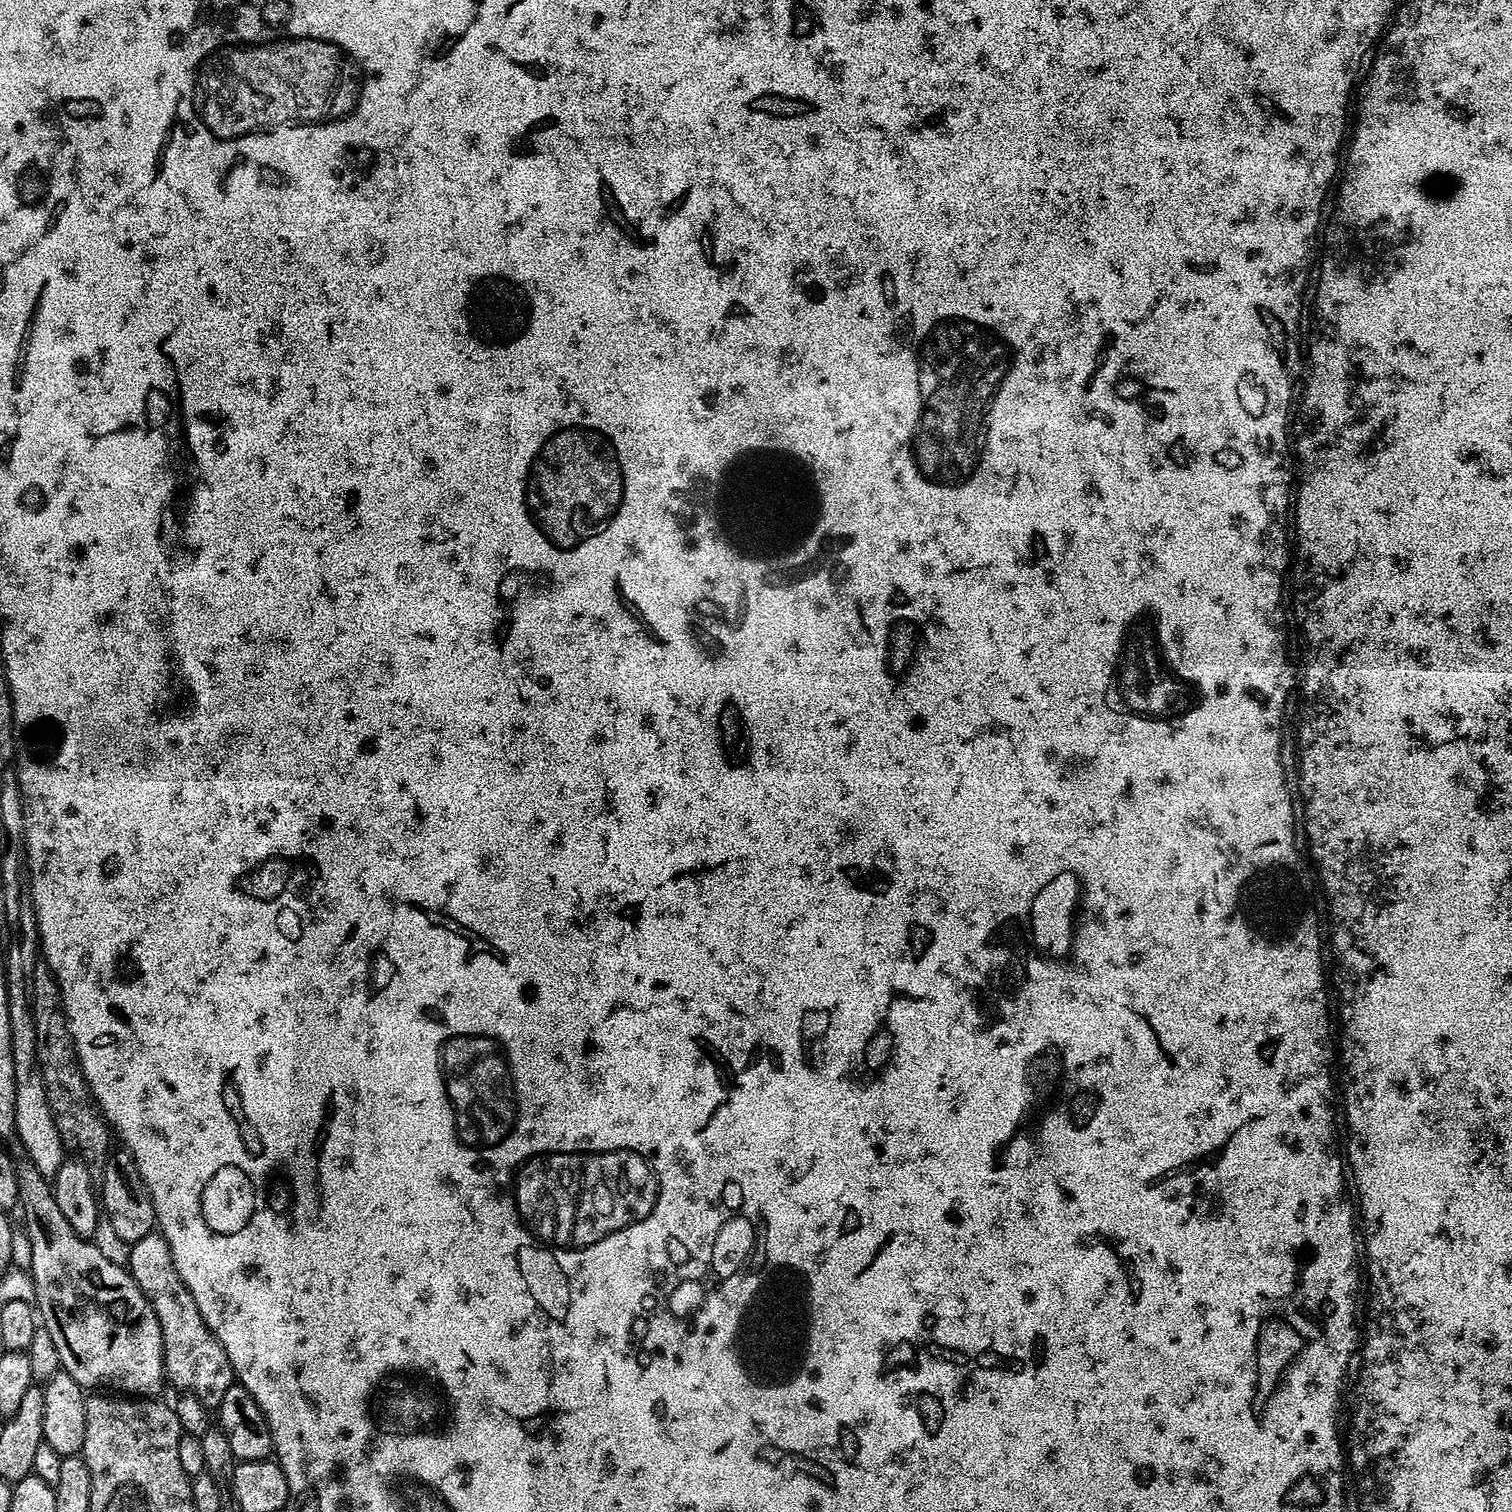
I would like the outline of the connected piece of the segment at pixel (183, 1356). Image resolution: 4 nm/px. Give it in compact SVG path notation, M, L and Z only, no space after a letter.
M153 1230L146 1234L146 1238L138 1238L138 1242L131 1244L127 1252L127 1270L134 1282L138 1282L142 1294L146 1294L160 1323L167 1383L181 1388L181 1393L198 1397L205 1406L220 1405L222 1394L226 1394L234 1383L232 1363L210 1326L206 1326L198 1310L198 1302L194 1302L190 1290L182 1282L166 1238Z

